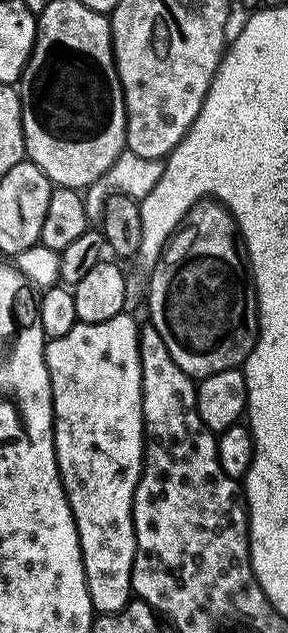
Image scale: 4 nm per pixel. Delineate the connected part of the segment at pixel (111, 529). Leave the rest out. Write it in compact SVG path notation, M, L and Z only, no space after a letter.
M128 311L107 318L107 322L77 323L67 334L49 340L45 346L45 365L49 371L49 385L53 395L53 445L57 451L57 471L61 474L61 485L65 487L65 497L71 506L73 521L77 527L77 537L81 543L81 557L85 567L85 581L94 613L118 612L129 603L133 587L133 559L137 553L137 535L133 529L133 495L141 477L143 449L145 447L145 419L141 417L141 363L139 362L139 324L129 317Z

